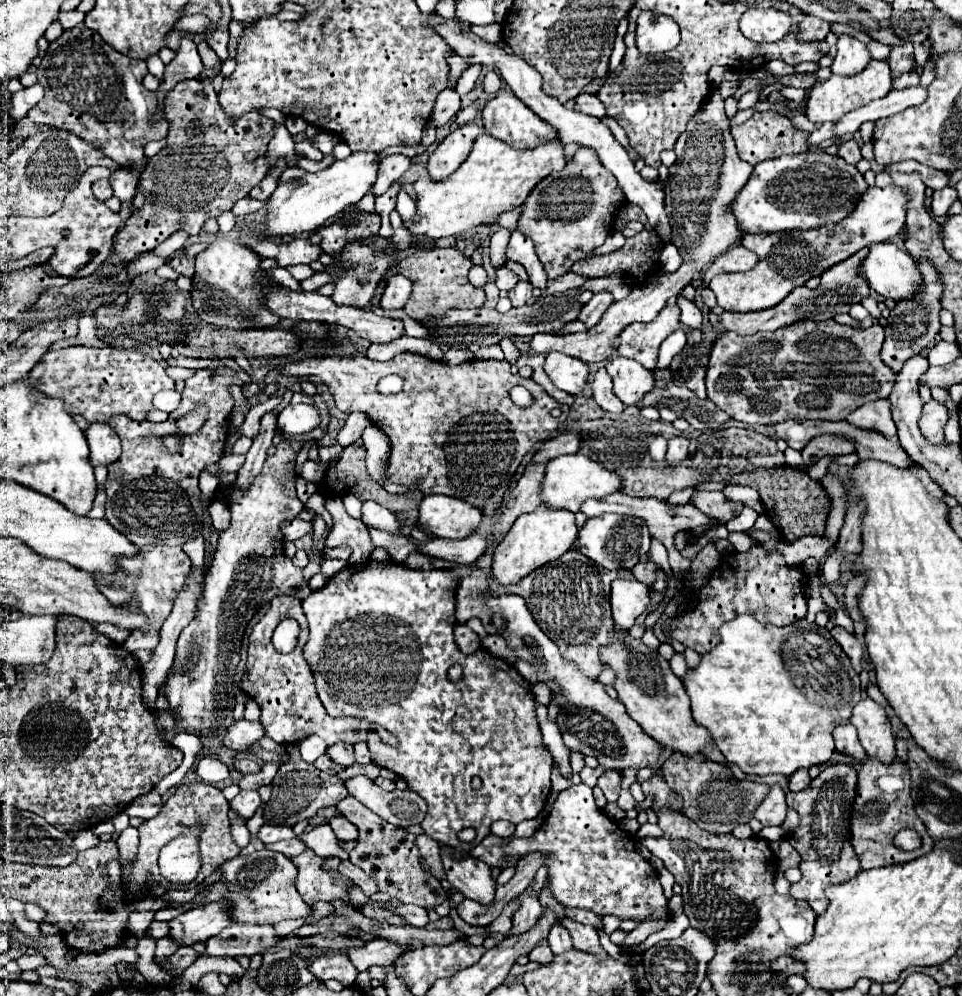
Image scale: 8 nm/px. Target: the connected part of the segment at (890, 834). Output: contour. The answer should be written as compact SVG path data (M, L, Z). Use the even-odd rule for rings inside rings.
M898 757L892 763L878 763L878 759L866 759L858 773L858 791L852 811L852 845L860 859L862 869L874 869L894 863L906 863L920 855L926 855L934 845L926 833L924 823L914 811L914 801L910 795L910 769L908 763L902 763ZM902 829L914 829L922 837L922 845L914 851L896 849L892 839Z

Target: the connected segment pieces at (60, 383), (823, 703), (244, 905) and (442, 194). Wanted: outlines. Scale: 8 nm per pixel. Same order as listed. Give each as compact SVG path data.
M76 345L76 347L58 349L58 351L48 351L32 367L28 377L30 377L30 383L34 383L38 387L38 391L42 391L48 397L62 399L72 415L78 413L88 423L108 423L108 419L112 419L112 415L126 415L130 419L144 421L144 419L148 419L148 413L154 407L152 397L158 391L174 389L174 381L166 375L164 367L157 360L154 361L151 355L140 351L118 351L110 346L96 348Z
M740 615L734 621L728 621L720 627L718 631L720 635L720 643L702 655L700 663L694 669L688 669L686 675L682 677L684 689L692 701L692 717L698 725L706 727L712 737L716 739L718 749L722 751L722 755L726 757L728 763L734 763L736 767L740 767L742 773L748 775L768 775L768 773L780 773L780 775L792 775L796 769L804 767L808 769L810 765L820 765L830 761L830 755L834 751L834 739L832 739L832 729L836 727L836 723L844 723L844 719L848 721L852 715L852 707L862 699L860 697L860 679L858 673L854 671L854 667L850 665L850 659L846 657L846 653L842 651L842 647L838 647L838 643L834 641L834 637L830 635L830 631L826 627L818 627L816 623L808 623L806 619L800 619L794 625L788 627L774 627L770 623L758 623L752 615Z
M260 849L254 851L246 857L234 857L232 861L226 861L222 867L222 879L194 897L198 905L204 905L208 901L222 899L224 895L232 901L232 919L240 923L252 923L252 925L274 925L282 919L304 919L308 925L318 923L314 917L314 909L304 903L304 899L298 895L294 887L296 879L296 867L292 865L292 859L286 857L284 853L276 853L270 849Z
M484 133L474 141L468 159L458 167L456 173L442 181L424 181L422 177L414 183L414 189L418 193L418 213L406 227L410 227L414 235L428 235L432 239L438 239L460 235L482 223L496 223L496 217L500 213L520 207L540 179L544 179L552 171L564 169L564 165L564 145L560 139L552 139L542 143L540 147L520 151Z

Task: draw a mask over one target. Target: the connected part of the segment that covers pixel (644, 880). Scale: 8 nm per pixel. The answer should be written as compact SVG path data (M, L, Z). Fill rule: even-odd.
M584 783L572 785L558 795L552 811L532 837L500 839L490 833L470 855L492 867L506 867L510 861L518 861L530 851L546 853L550 889L564 907L584 907L600 917L618 915L620 919L640 921L654 919L660 911L666 911L668 901L662 893L656 869L638 853L634 837L596 807L592 789ZM570 829L574 829L572 841Z

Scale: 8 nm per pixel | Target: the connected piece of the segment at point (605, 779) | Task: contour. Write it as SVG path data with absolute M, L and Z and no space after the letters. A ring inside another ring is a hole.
M604 771L598 779L598 787L604 791L608 801L616 801L620 795L620 773L618 771Z

